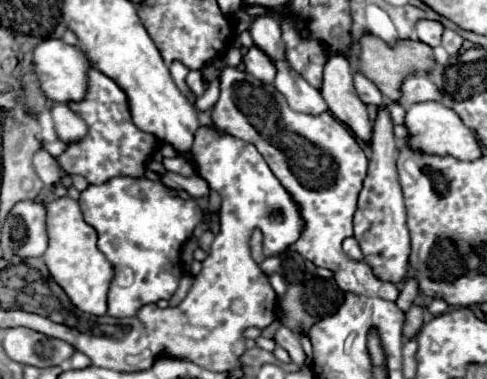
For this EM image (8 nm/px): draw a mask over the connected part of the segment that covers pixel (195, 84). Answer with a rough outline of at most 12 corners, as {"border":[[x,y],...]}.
{"border":[[189,71],[189,89],[195,95],[205,93],[201,71]]}

